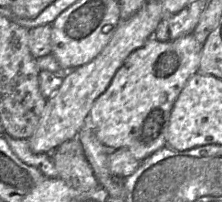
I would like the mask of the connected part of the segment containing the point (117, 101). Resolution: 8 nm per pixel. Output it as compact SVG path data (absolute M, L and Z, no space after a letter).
M188 34L170 42L160 42L153 36L141 48L133 51L91 107L88 123L97 139L108 150L128 149L141 162L165 147L171 110L188 79L199 71L202 48L203 45L194 35Z

